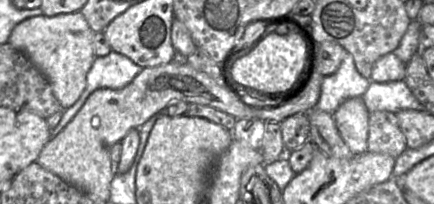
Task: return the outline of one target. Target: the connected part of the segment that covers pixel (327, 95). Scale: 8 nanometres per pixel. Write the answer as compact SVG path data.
M347 53L339 69L324 77L316 108L333 114L345 100L362 97L369 85L370 79L358 72L352 55Z

